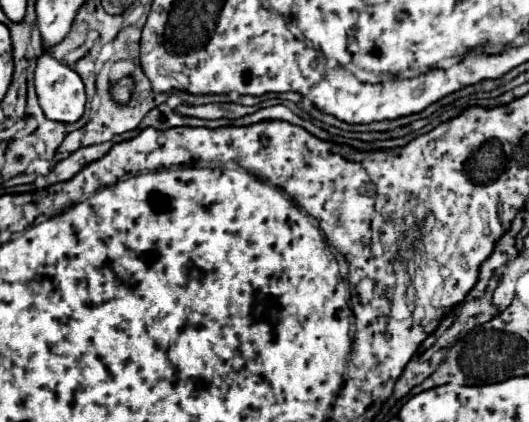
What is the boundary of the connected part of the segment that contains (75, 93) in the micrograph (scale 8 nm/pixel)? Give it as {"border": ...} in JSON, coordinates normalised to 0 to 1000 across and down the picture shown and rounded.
{"border":[[[83,126],[64,173],[76,254],[91,282],[136,291],[159,268],[163,220],[151,178],[129,154]]]}

